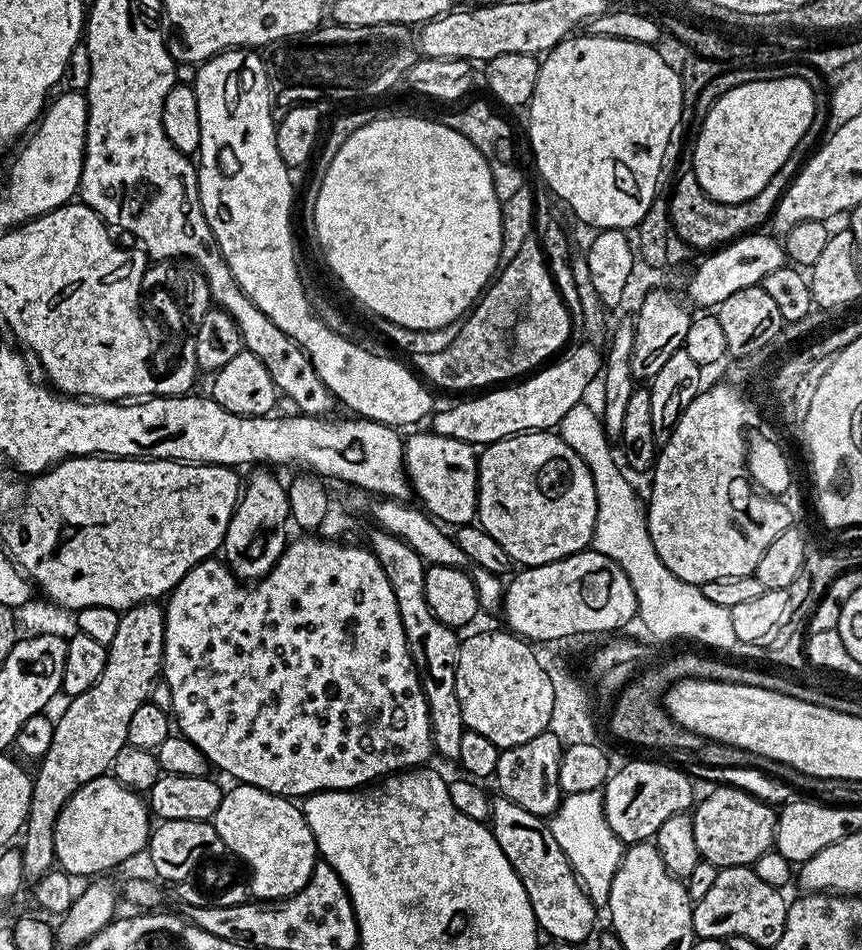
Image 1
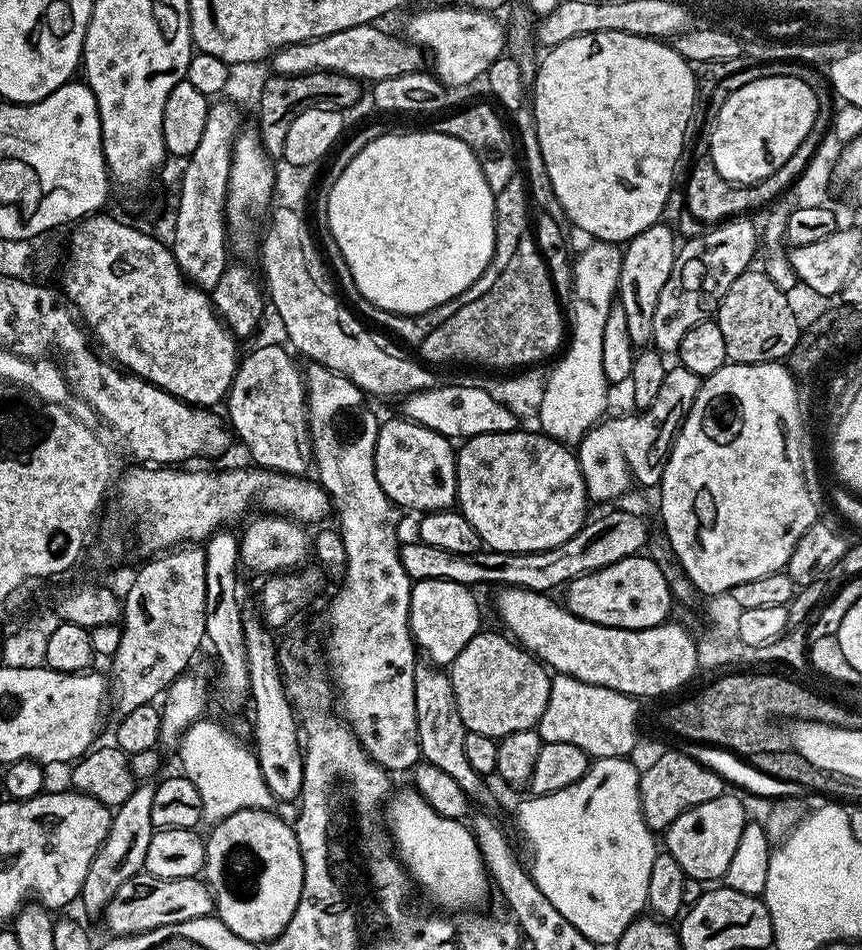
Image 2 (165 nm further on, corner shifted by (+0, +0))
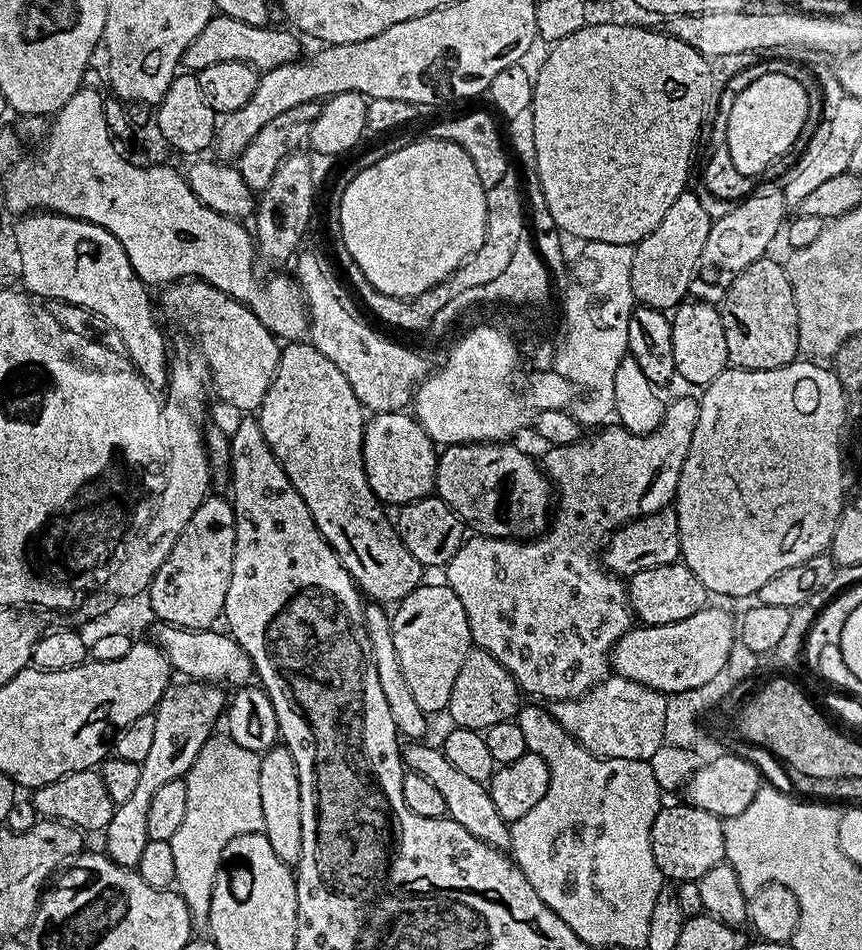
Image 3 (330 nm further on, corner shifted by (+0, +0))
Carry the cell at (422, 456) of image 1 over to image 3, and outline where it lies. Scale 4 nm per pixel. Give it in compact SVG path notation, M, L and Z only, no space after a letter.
M407 411L377 412L364 430L364 472L377 500L403 506L433 495L436 486L438 448L426 430Z

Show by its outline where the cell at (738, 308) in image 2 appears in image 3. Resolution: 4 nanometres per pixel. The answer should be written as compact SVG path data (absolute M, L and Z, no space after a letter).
M765 254L759 260L750 262L746 270L730 282L723 300L718 307L722 318L722 330L726 334L726 350L728 363L733 368L746 370L774 370L797 359L800 352L800 339L798 338L798 306L794 302L794 290L788 277L787 267L776 260L771 260L771 255Z

